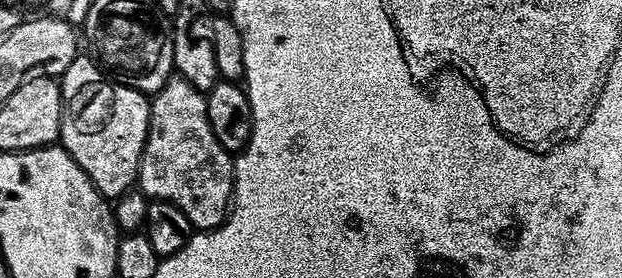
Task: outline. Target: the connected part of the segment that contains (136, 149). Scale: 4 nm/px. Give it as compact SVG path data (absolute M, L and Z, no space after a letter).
M85 53L67 65L59 82L63 104L60 146L87 173L98 193L115 201L137 183L141 154L149 136L150 100L142 91L110 79Z

